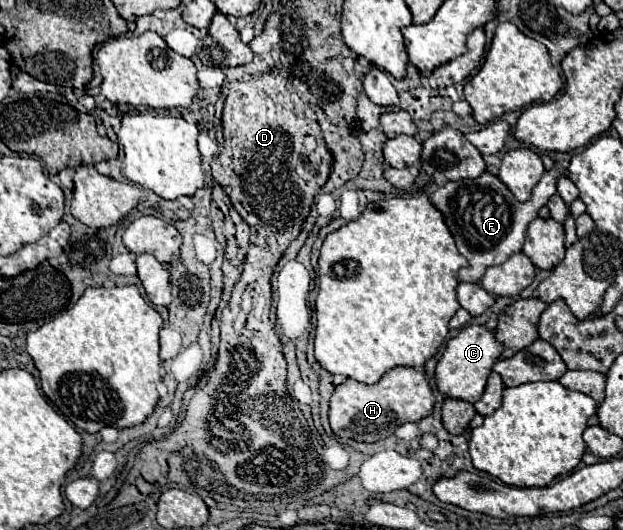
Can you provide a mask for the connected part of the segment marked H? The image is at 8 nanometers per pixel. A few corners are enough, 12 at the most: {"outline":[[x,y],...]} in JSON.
{"outline":[[394,367],[330,397],[340,439],[376,443],[432,413],[424,371]]}

